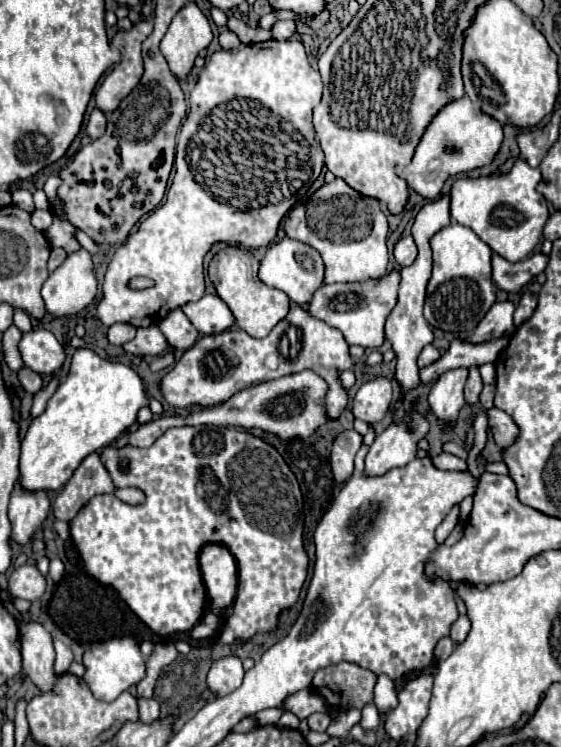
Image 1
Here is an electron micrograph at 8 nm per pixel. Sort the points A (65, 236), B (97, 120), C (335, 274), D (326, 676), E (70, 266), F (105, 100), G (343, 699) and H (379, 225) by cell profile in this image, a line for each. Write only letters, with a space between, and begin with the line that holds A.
A
B
C H
D G
E
F

